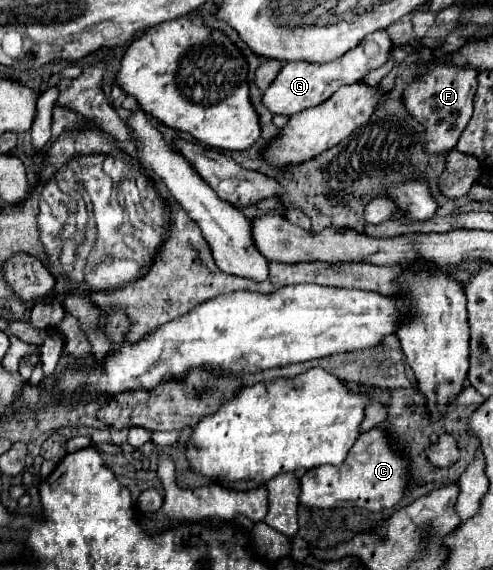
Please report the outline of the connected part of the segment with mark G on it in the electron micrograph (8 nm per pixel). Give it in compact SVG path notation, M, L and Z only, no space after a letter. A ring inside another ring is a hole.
M385 30L373 32L359 46L355 46L355 50L351 50L349 54L345 54L339 60L333 60L329 64L311 64L311 62L283 64L283 68L279 70L273 84L263 92L261 102L271 114L285 114L285 116L297 114L305 108L313 108L313 106L323 104L325 100L329 100L337 92L337 88L357 82L369 70L381 68L387 62L387 58L389 58L387 32Z

